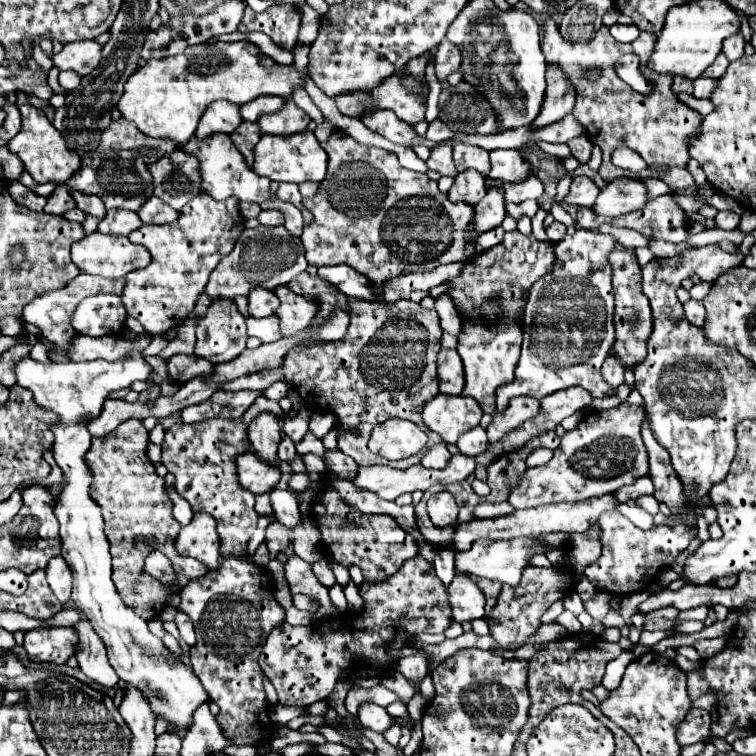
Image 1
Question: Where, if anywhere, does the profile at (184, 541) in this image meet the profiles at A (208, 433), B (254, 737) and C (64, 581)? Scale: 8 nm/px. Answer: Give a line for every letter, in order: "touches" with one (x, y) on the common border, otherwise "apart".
A: touches (212, 517)
B: touches (217, 567)
C: apart

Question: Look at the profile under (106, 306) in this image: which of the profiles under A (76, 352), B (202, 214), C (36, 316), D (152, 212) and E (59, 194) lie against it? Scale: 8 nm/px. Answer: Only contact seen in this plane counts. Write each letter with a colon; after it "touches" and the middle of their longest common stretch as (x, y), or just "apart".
A: touches (99, 337)
B: touches (124, 305)
C: touches (85, 299)
D: apart
E: apart

